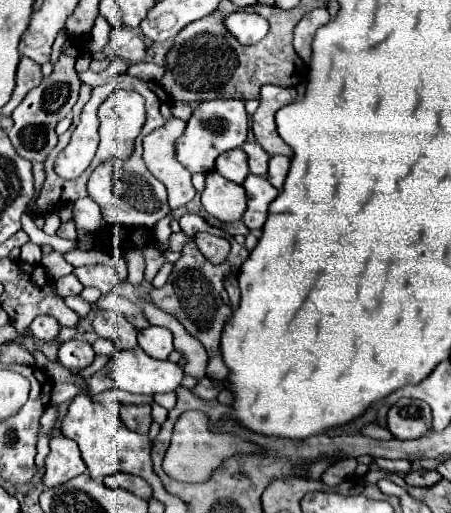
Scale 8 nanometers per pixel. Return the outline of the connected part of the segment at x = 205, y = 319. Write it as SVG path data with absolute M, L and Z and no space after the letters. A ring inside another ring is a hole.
M183 214L179 218L179 224L181 224L181 230L191 238L195 236L197 232L209 232L209 234L215 234L215 236L221 236L225 240L231 242L231 254L227 256L227 260L221 264L221 266L213 266L213 264L207 264L207 262L197 262L197 264L187 264L187 262L179 262L175 268L173 268L173 274L171 274L171 282L167 282L163 288L155 288L151 292L151 300L153 304L157 304L161 310L173 314L185 328L187 332L191 332L197 340L201 340L201 344L205 346L207 354L209 354L209 364L207 364L207 378L215 380L215 382L225 382L229 378L229 368L225 366L223 362L223 354L221 354L221 334L223 334L223 328L227 324L227 320L231 320L231 308L227 304L223 304L221 300L221 292L223 292L223 280L227 276L237 276L239 274L239 268L241 264L249 258L249 252L245 250L245 246L237 244L235 238L231 234L227 234L225 230L221 228L213 228L209 226L201 216L197 214ZM189 274L197 274L205 280L187 280Z

